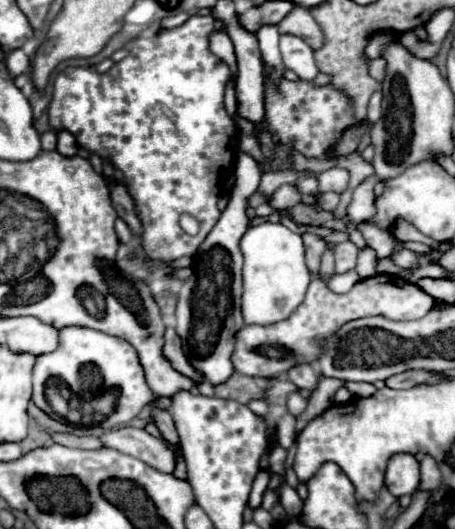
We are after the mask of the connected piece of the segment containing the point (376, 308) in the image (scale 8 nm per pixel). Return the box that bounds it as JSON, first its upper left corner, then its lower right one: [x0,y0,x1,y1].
[231,274,433,378]

